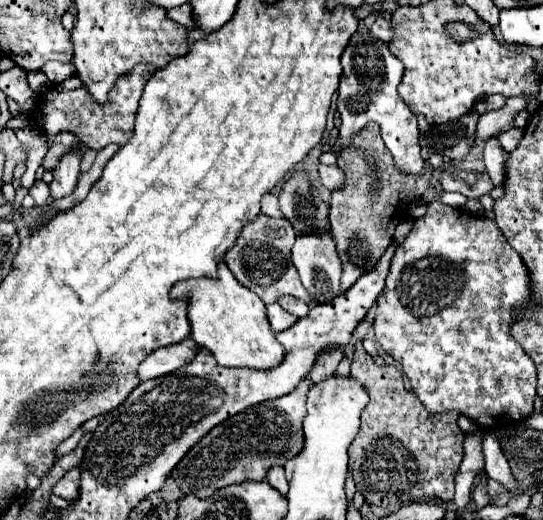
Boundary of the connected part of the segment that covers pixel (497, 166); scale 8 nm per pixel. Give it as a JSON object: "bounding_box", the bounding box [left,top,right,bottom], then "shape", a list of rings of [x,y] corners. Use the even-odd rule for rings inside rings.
{"bounding_box":[484,141,506,185],"shape":[[[488,141],[484,145],[484,163],[486,163],[486,173],[490,175],[494,185],[504,183],[504,163],[506,163],[506,153],[500,147],[498,141]]]}

